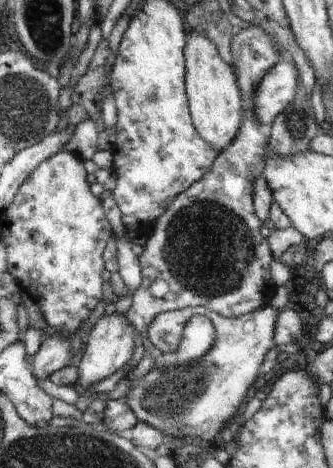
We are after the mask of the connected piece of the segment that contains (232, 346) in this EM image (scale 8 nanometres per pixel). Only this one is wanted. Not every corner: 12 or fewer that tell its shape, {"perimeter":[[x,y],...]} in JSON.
{"perimeter":[[203,307],[159,313],[149,340],[174,354],[203,315],[197,360],[129,376],[139,423],[212,448],[276,346],[279,310],[236,319]]}

